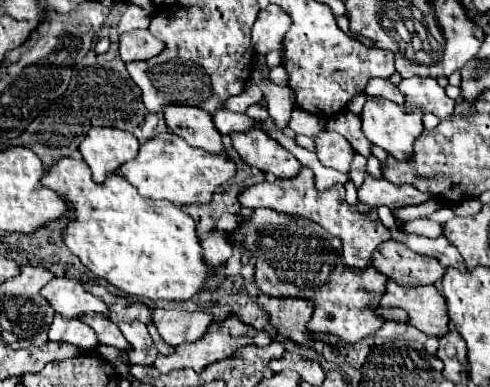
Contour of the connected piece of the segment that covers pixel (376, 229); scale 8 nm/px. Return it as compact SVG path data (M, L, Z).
M301 169L295 179L275 179L273 183L265 181L265 183L249 185L237 195L237 199L239 199L241 207L245 207L245 209L267 207L267 209L275 209L275 211L281 211L281 213L301 215L305 219L313 219L315 223L325 227L333 237L339 237L343 241L345 263L349 267L361 267L361 269L367 267L377 245L391 239L391 231L379 221L375 211L365 213L365 215L349 211L349 205L345 201L345 189L343 189L341 183L333 185L329 191L319 193L313 187L313 173L309 169Z

